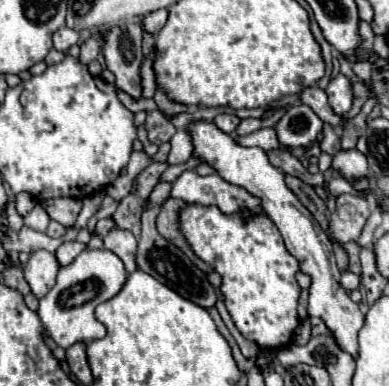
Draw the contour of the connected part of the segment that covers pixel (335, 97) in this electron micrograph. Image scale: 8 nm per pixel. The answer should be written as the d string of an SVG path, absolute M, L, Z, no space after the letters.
M339 74L333 78L327 86L327 96L329 104L335 114L347 114L353 106L353 88L351 88L351 78L345 74Z

